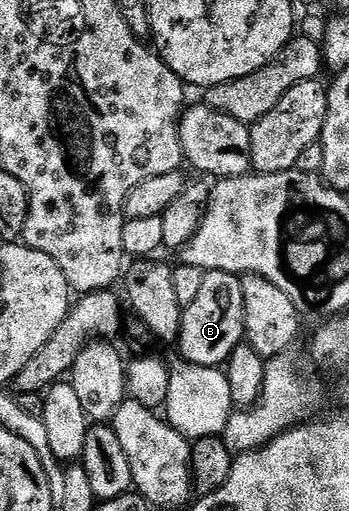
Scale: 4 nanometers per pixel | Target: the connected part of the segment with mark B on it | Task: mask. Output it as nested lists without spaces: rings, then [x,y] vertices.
[[[206,271],[202,281],[202,290],[194,301],[183,308],[180,317],[180,337],[178,348],[184,356],[183,362],[207,367],[220,367],[227,364],[238,344],[245,342],[244,334],[244,293],[240,284],[241,276],[231,275],[229,271]]]

